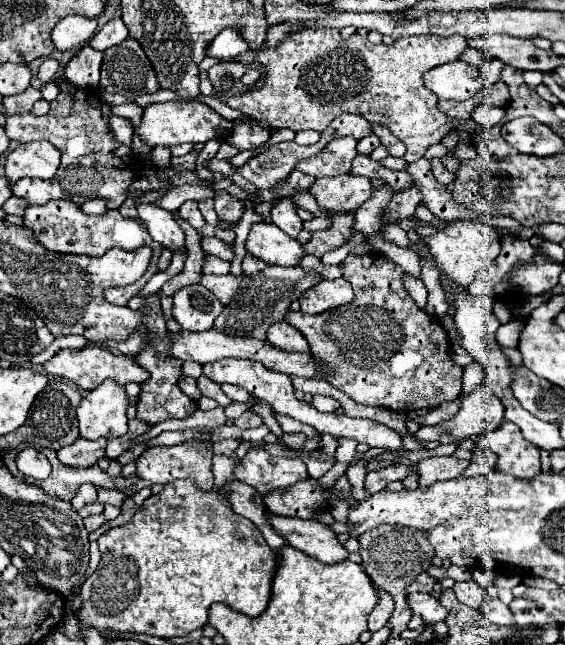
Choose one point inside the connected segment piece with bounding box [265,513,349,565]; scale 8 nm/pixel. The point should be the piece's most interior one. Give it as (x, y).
(315, 539)

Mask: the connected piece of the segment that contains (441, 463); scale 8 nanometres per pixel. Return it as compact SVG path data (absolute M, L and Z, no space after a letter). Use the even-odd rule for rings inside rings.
M453 455L451 457L429 457L429 459L419 461L415 467L419 473L417 487L429 489L429 485L433 485L437 481L457 479L469 467L469 461L461 461Z

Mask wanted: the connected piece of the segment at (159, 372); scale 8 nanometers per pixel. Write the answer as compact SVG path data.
M149 343L141 349L141 355L135 359L141 367L145 367L151 375L145 383L141 383L141 393L137 399L137 419L147 421L147 423L159 423L165 419L185 419L189 417L195 409L198 409L197 403L189 399L181 389L179 389L179 377L183 375L181 371L181 359L173 359L171 355L159 357Z

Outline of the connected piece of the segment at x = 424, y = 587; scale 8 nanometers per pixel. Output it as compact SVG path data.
M421 573L421 575L417 575L417 579L407 587L407 591L409 591L409 593L415 593L415 591L421 589L421 591L427 591L427 593L429 593L429 591L433 589L433 583L435 583L433 577L429 577L427 573Z

